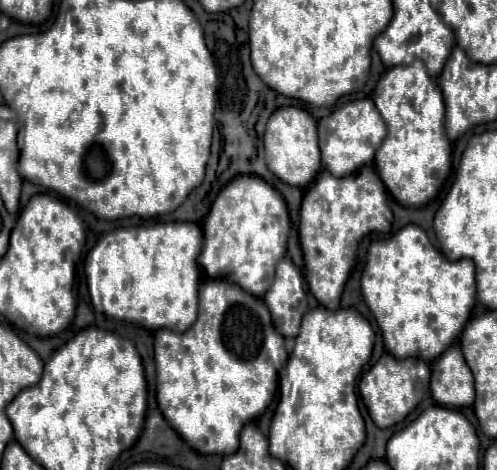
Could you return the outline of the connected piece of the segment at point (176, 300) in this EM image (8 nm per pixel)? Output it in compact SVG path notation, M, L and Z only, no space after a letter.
M155 221L143 226L118 228L103 234L97 246L85 258L85 274L94 309L117 320L127 320L147 330L169 328L185 332L197 318L197 286L199 266L197 256L203 246L203 232L195 222Z

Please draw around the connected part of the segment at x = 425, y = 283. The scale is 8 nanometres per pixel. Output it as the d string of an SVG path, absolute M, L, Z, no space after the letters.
M405 226L387 240L377 240L367 250L367 264L361 276L363 298L373 312L385 340L385 348L397 358L421 358L433 362L461 335L475 305L475 266L471 260L449 261L441 252L431 248L423 228Z

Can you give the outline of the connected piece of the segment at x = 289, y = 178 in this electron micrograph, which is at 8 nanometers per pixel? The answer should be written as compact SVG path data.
M297 106L277 108L267 122L263 142L265 142L267 168L283 182L297 188L305 188L313 182L315 174L319 174L321 154L319 154L317 122L307 110L297 108Z

